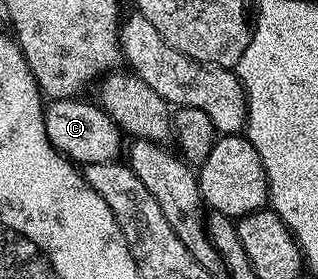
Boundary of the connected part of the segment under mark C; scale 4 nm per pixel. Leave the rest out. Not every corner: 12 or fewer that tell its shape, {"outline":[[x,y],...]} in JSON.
{"outline":[[100,105],[44,107],[47,140],[82,167],[123,154],[123,132]]}

